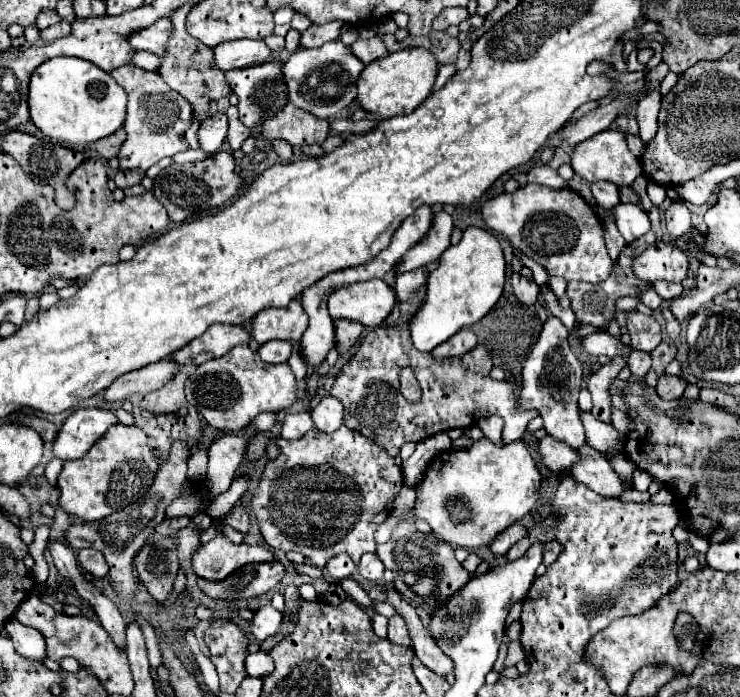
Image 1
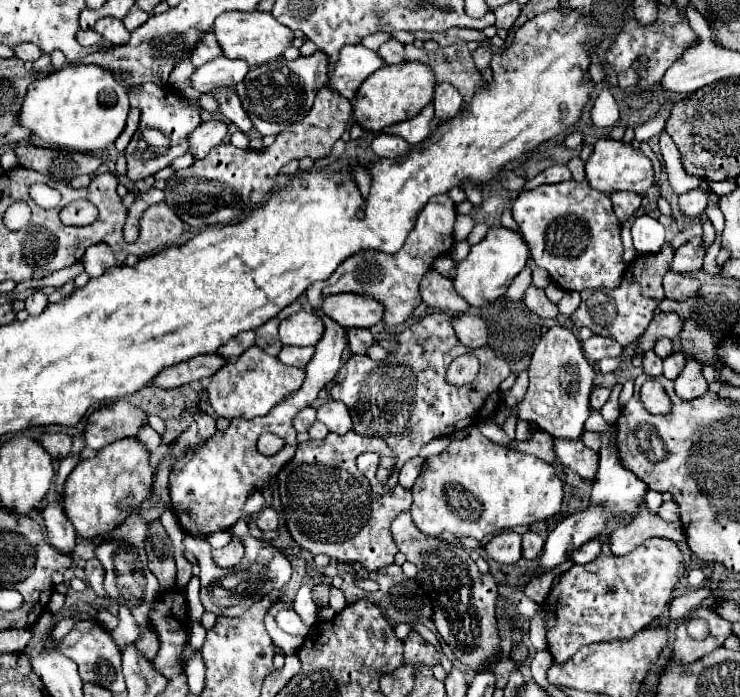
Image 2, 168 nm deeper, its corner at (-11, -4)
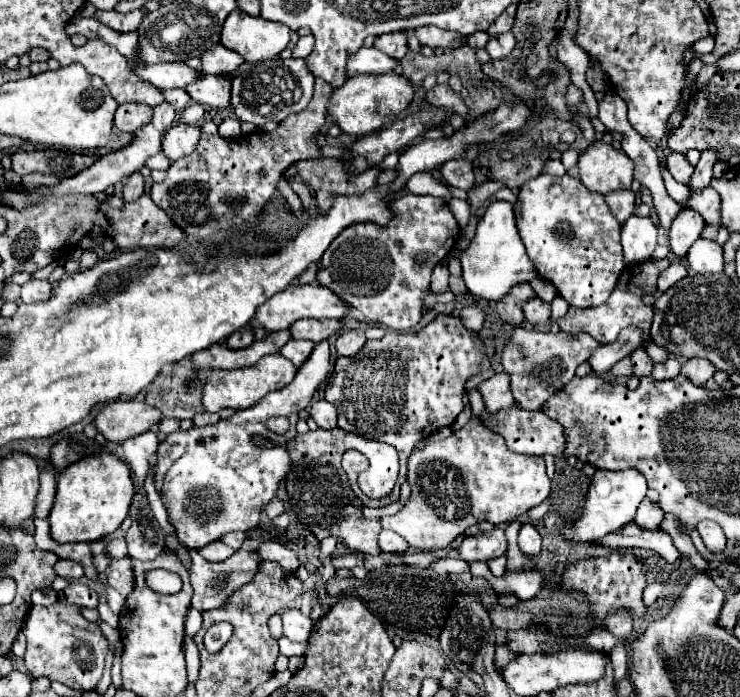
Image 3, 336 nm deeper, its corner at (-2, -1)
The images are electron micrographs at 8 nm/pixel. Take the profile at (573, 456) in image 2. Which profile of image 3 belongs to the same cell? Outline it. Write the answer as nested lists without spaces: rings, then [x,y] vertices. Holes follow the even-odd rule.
[[[508,408],[508,410],[500,410],[496,414],[488,414],[482,412],[482,422],[498,432],[504,440],[508,450],[512,452],[520,452],[520,454],[532,454],[532,456],[546,456],[552,454],[556,458],[564,456],[564,448],[566,448],[566,430],[562,424],[558,424],[556,420],[548,418],[544,412],[530,412],[530,410],[522,410],[522,408]]]

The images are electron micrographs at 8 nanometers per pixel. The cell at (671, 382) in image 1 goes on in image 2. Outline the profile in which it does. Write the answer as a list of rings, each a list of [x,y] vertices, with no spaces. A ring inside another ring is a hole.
[[[689,359],[683,373],[675,379],[675,391],[681,399],[695,399],[707,393],[709,383],[703,377],[703,365],[695,359]]]

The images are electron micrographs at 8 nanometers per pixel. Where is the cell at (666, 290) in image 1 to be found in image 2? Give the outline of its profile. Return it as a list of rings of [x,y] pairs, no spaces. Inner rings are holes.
[[[667,273],[663,277],[663,289],[665,289],[665,297],[667,299],[675,299],[675,301],[683,301],[689,299],[693,295],[697,295],[699,291],[699,279],[695,275],[689,273]]]

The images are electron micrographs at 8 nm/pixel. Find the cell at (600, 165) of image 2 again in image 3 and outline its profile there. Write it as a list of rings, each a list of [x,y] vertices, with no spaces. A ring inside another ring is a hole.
[[[596,140],[580,154],[578,170],[586,188],[608,194],[620,188],[630,188],[634,164],[622,150]]]

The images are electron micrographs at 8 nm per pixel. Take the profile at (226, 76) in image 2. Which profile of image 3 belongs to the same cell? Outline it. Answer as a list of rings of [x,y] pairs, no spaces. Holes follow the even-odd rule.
[[[166,62],[154,66],[136,66],[134,72],[154,84],[160,90],[168,88],[186,88],[188,84],[202,78],[202,70],[194,70],[184,62]]]

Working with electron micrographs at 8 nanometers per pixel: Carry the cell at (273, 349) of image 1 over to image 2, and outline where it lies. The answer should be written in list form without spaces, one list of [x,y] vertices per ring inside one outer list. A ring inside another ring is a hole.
[[[287,345],[281,349],[281,353],[277,357],[279,357],[279,361],[283,361],[287,365],[303,369],[311,361],[313,353],[315,353],[315,347],[291,347],[291,345]]]

